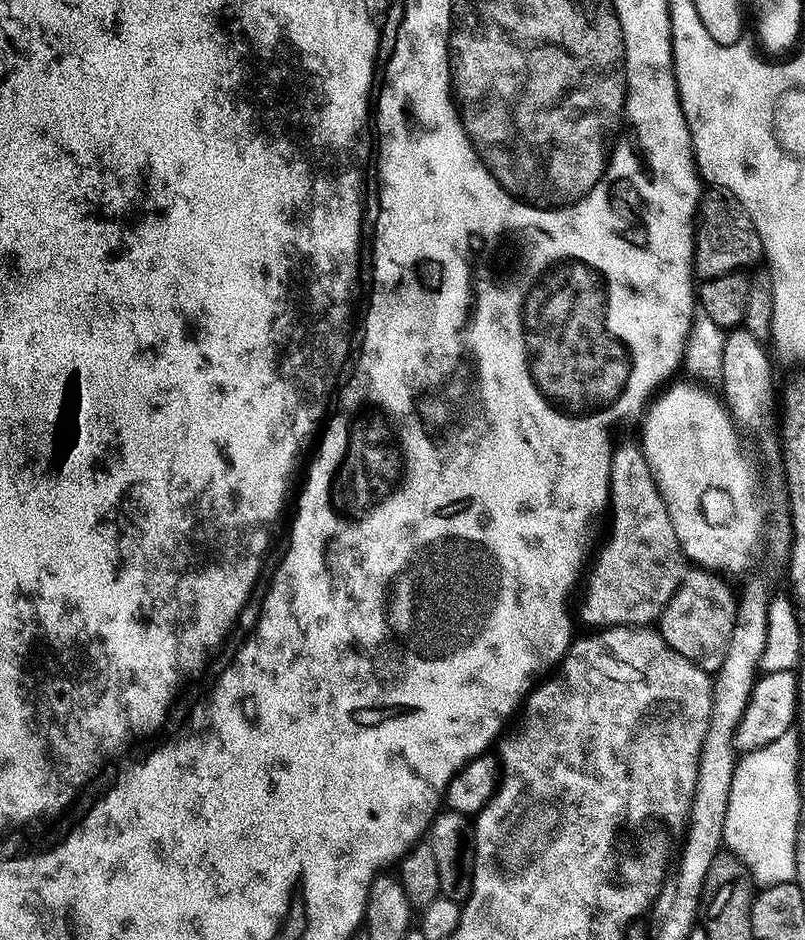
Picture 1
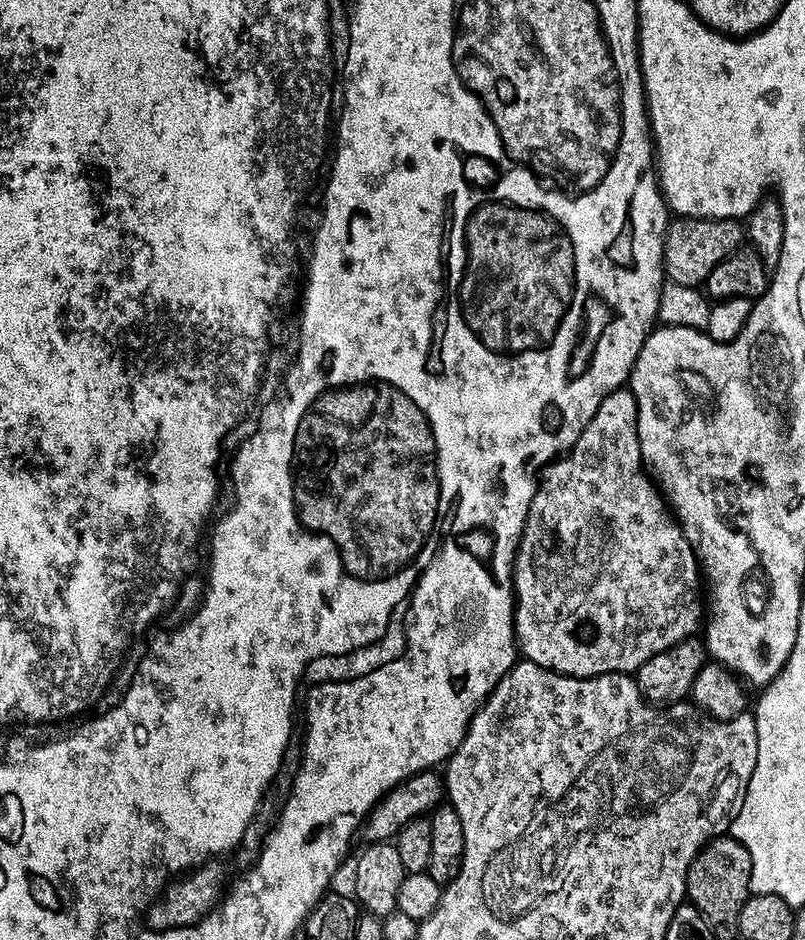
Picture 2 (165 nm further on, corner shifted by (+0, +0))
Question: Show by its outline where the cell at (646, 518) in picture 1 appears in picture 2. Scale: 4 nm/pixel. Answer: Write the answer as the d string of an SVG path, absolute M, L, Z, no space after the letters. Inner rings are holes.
M631 387L619 388L608 395L602 406L598 406L594 418L590 418L586 430L582 430L576 445L543 469L542 479L537 483L536 493L530 502L528 517L524 520L524 532L520 536L520 544L516 547L516 559L512 562L512 591L519 655L538 666L549 668L551 672L561 672L567 676L635 673L650 658L670 650L675 644L695 637L699 628L701 631L702 621L706 616L706 600L702 595L702 569L696 559L696 551L684 537L684 532L670 511L665 497L654 483L653 477L646 471L638 436L638 402Z

